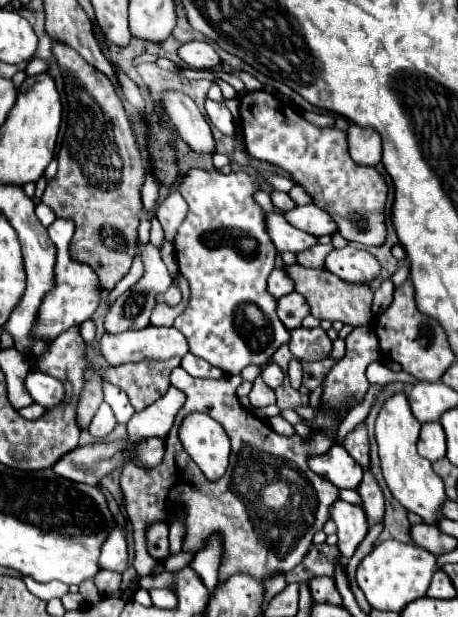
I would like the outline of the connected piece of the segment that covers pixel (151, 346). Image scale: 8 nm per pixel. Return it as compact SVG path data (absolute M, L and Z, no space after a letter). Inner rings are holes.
M145 327L141 331L125 331L121 335L103 335L99 353L109 365L133 363L141 357L169 359L169 355L185 355L189 351L185 337L173 327Z

